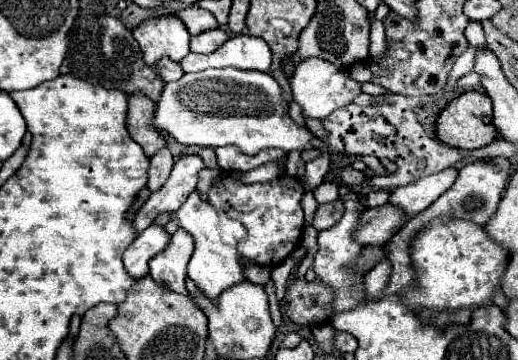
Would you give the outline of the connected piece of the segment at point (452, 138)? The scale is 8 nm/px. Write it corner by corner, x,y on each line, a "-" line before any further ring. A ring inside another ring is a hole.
466,91
462,95
458,95
440,111
440,115
436,119
436,137
442,143
458,147
458,149
484,147
484,145
492,143
496,139
496,135
498,135
498,131
494,131
494,125
492,125
492,105
490,105
490,97
486,97
486,93

